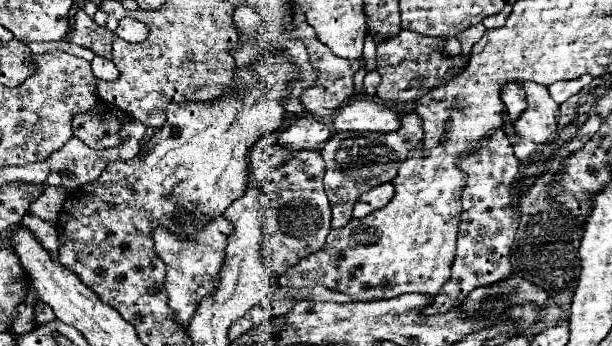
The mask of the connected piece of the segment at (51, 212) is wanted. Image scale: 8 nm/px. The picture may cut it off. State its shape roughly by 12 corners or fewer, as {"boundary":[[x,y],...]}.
{"boundary":[[45,184],[29,214],[57,224],[69,190]]}

